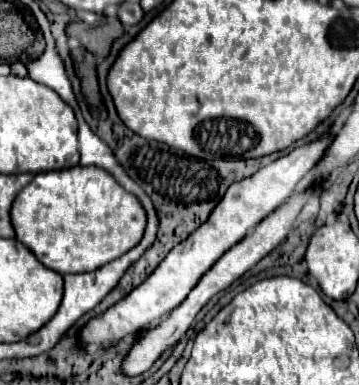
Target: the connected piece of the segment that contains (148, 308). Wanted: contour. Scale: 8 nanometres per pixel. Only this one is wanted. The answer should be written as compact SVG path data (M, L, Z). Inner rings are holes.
M326 136L312 144L292 150L290 154L272 162L270 166L260 168L254 176L232 184L226 196L222 198L222 202L210 214L210 218L198 230L194 230L190 238L174 246L172 252L152 272L152 276L148 276L138 288L134 288L134 294L128 294L116 306L106 310L102 316L90 320L82 328L80 332L82 344L90 346L90 344L104 344L108 340L120 340L128 332L138 332L150 324L160 322L160 318L164 318L170 310L174 310L178 304L186 300L190 290L198 284L198 280L212 268L212 264L226 250L230 250L236 242L242 242L242 238L246 238L250 228L254 230L264 220L264 216L274 212L286 198L292 196L298 182L304 176L308 176L308 172L318 164L324 150L326 150Z

